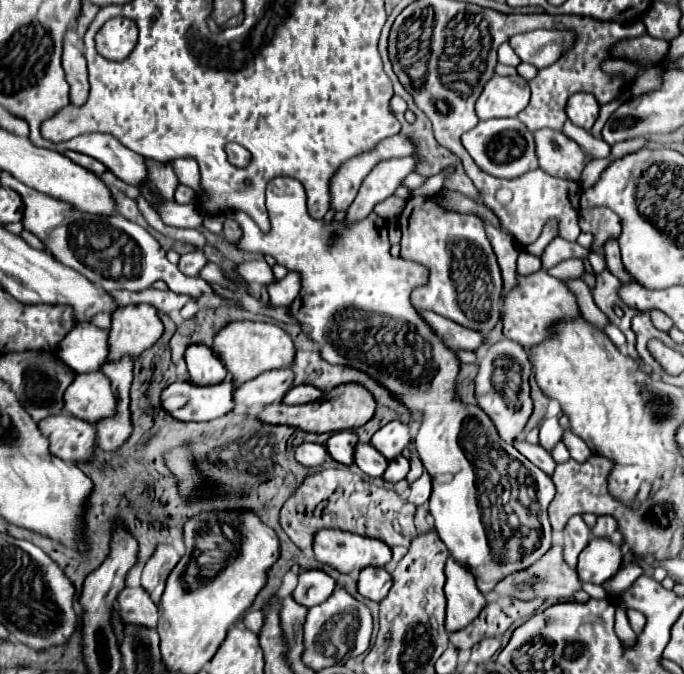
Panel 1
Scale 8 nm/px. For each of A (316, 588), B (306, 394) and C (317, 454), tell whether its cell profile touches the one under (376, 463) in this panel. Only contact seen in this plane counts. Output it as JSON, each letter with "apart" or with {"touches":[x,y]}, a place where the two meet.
{"A":"apart","B":"apart","C":"apart"}

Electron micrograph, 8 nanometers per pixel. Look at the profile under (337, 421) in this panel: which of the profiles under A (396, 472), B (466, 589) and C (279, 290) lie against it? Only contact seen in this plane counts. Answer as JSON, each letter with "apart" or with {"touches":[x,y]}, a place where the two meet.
{"A":"apart","B":"apart","C":"apart"}

